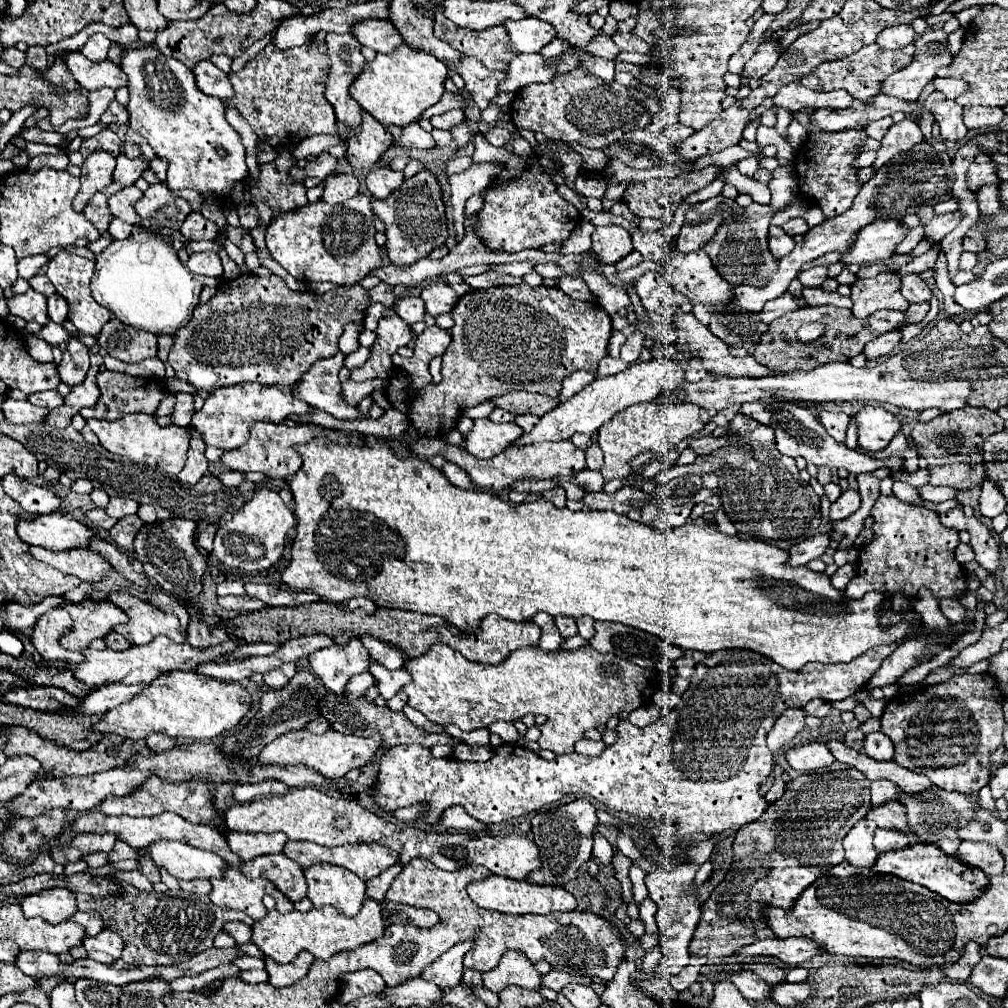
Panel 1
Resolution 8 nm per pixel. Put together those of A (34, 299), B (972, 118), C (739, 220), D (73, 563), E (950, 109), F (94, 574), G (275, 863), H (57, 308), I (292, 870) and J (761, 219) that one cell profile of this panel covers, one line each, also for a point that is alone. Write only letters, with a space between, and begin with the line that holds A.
A
B
C J
D F
E
G I
H

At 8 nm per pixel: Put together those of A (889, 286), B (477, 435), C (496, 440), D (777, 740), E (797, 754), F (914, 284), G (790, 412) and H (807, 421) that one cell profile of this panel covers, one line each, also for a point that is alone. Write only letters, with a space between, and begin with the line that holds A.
A
B C
D
E
F
G H

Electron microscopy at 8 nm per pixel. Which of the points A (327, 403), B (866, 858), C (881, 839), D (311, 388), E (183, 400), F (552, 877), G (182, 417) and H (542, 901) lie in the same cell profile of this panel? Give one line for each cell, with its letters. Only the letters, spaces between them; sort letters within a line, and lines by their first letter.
A D
B
C
E G
F
H

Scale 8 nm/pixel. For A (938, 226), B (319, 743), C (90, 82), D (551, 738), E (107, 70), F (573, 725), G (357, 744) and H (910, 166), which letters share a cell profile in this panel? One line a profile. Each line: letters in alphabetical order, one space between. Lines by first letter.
A
B G
C E
D F
H

